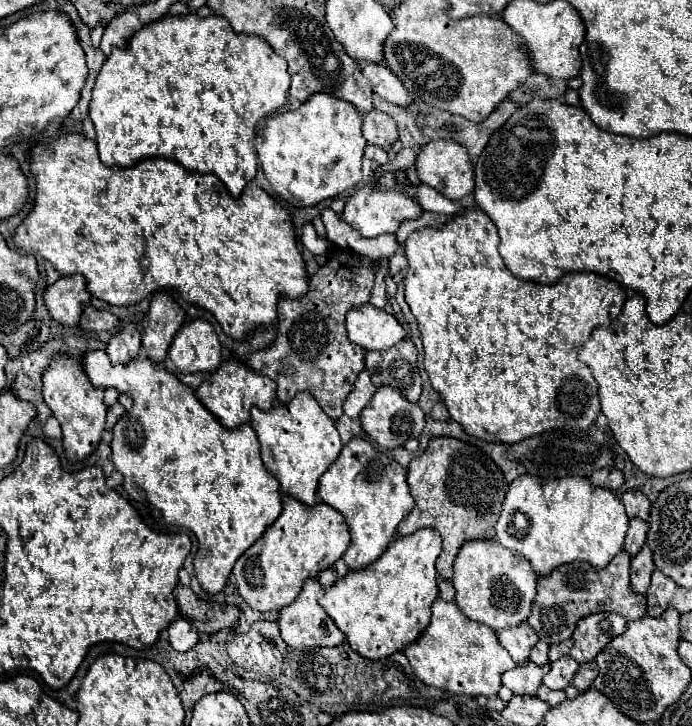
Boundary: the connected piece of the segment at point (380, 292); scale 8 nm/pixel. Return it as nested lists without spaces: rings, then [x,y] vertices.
[[[380,259],[380,269],[376,271],[376,281],[374,281],[374,289],[370,293],[370,303],[378,305],[378,309],[384,309],[386,305],[386,291],[384,291],[384,275],[388,273],[388,259]]]

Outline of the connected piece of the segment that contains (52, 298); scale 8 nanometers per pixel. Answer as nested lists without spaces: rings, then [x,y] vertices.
[[[70,275],[58,279],[54,285],[46,289],[44,301],[52,319],[68,327],[78,325],[84,307],[90,305],[86,279],[82,275]]]

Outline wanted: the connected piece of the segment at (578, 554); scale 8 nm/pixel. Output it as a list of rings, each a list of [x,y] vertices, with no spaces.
[[[524,475],[512,481],[506,499],[502,503],[502,515],[496,523],[496,541],[514,549],[528,559],[536,575],[548,577],[556,567],[574,561],[588,561],[594,569],[606,567],[616,553],[622,551],[622,543],[628,531],[628,515],[622,501],[608,489],[594,489],[584,477],[562,477],[562,479],[542,479]]]

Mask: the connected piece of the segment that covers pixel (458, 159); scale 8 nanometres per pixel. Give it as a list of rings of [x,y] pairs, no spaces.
[[[438,139],[424,145],[416,159],[416,169],[422,183],[434,187],[452,201],[460,201],[464,195],[474,191],[474,167],[470,163],[470,155],[460,143],[452,139]]]

